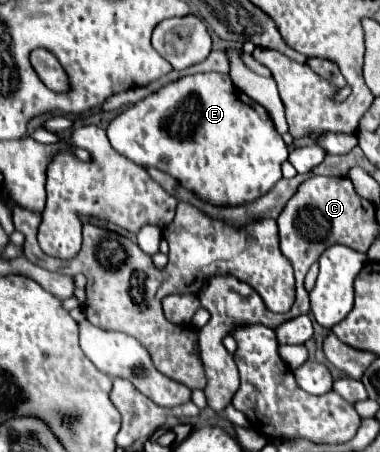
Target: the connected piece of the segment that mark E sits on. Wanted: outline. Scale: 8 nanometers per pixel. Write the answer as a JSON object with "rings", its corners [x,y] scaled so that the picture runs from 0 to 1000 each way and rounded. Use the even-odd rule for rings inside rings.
{"rings":[[[542,159],[474,173],[342,235],[311,261],[316,265],[295,265],[279,288],[305,336],[379,372],[405,367],[416,376],[437,376],[468,394],[479,412],[511,420],[526,438],[558,451],[626,456],[637,447],[684,438],[737,398],[737,367],[747,354],[758,354],[758,323],[726,292],[705,248],[637,199],[626,199],[605,181],[600,164]]]}

